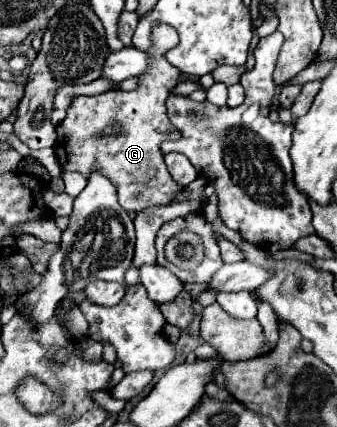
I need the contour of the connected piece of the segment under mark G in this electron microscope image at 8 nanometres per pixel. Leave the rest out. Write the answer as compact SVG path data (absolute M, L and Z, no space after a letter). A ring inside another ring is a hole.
M166 23L156 25L156 29L152 29L152 49L148 49L152 65L148 73L140 75L138 89L130 93L120 93L120 89L116 89L92 97L76 97L66 119L56 127L56 157L62 169L78 171L84 177L88 177L92 169L100 169L118 187L118 201L126 211L140 211L150 205L170 203L172 197L182 189L172 181L160 153L162 141L180 139L180 133L170 123L164 107L170 89L184 75L164 59L164 53L178 43L179 35L174 27ZM112 123L120 123L126 133L118 137L100 135L102 129Z

